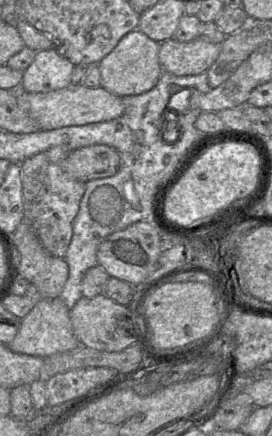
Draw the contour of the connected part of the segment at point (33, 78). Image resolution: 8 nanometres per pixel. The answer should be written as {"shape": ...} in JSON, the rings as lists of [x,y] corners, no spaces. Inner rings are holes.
{"shape":[[[55,48],[36,52],[30,66],[23,72],[20,88],[30,93],[45,93],[60,90],[71,85],[74,65]]]}

